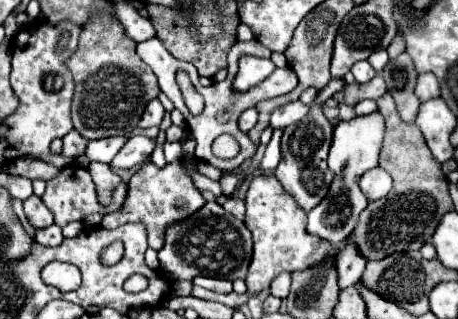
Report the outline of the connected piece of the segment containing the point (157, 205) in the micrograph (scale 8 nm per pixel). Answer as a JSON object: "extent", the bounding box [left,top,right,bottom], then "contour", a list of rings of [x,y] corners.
{"extent":[102,130,206,251],"contour":[[[189,130],[184,131],[181,144],[184,152],[182,157],[166,164],[164,168],[156,168],[152,162],[142,164],[142,168],[128,182],[128,192],[122,208],[114,214],[104,216],[102,220],[104,228],[118,228],[122,222],[144,222],[144,226],[148,228],[149,247],[159,251],[164,246],[166,228],[172,226],[172,222],[182,222],[190,218],[196,210],[200,210],[206,204],[200,190],[194,186],[190,172],[183,168],[184,162],[190,162],[192,166],[198,164],[194,155],[196,141]]]}

